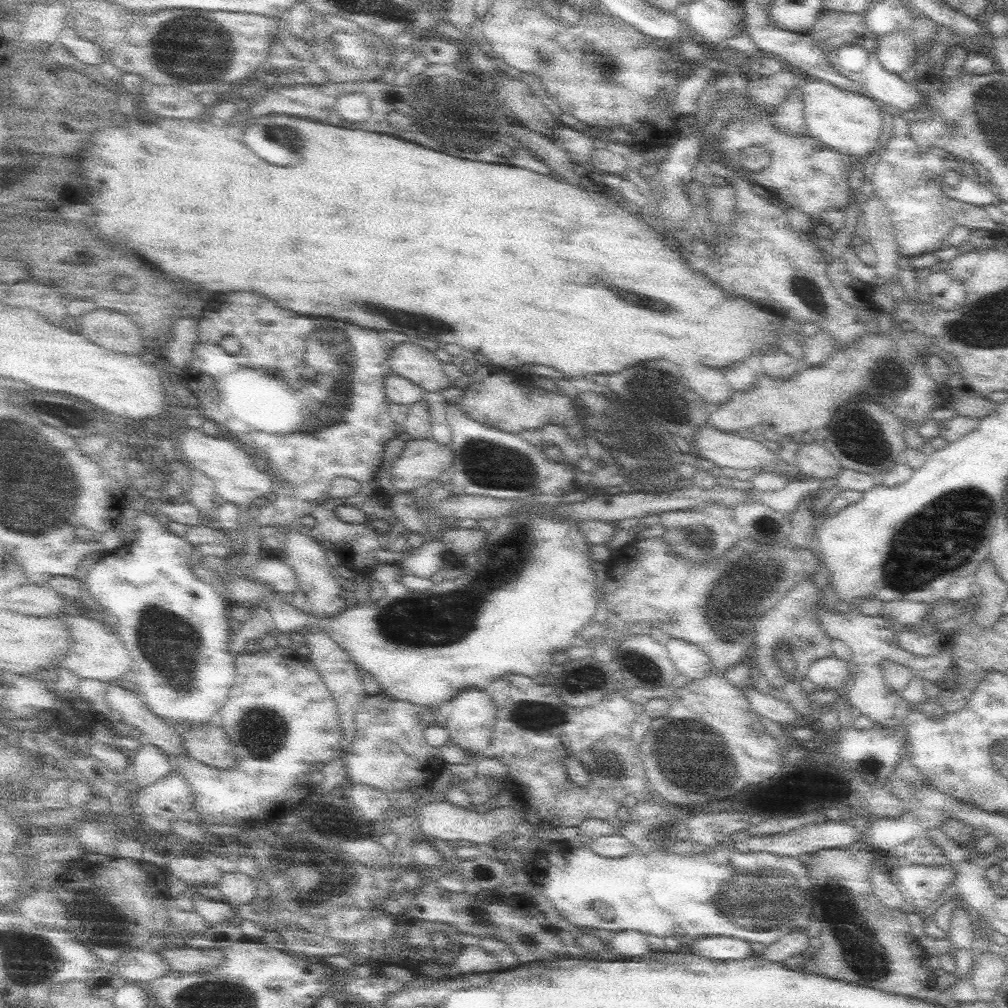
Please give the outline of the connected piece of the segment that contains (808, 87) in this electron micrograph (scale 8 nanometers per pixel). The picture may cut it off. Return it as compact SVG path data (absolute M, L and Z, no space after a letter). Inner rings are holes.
M824 80L807 82L802 92L808 135L821 140L830 148L836 148L838 152L853 157L864 156L878 146L880 135L884 132L883 112L870 96L852 90L842 90Z

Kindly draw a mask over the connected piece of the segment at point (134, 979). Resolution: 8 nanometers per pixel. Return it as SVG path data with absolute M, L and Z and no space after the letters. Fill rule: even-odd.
M130 950L121 954L116 968L119 979L128 980L128 983L145 984L166 976L171 971L171 964L156 950Z

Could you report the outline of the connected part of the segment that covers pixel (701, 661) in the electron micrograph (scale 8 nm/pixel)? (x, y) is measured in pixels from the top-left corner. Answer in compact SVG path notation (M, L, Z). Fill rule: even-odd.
M671 638L667 644L670 658L678 670L678 675L698 681L712 673L712 661L709 654L694 643L684 639Z

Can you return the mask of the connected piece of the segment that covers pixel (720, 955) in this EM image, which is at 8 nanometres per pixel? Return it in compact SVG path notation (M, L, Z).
M706 936L684 946L685 950L710 960L744 960L753 954L747 940L733 936Z

